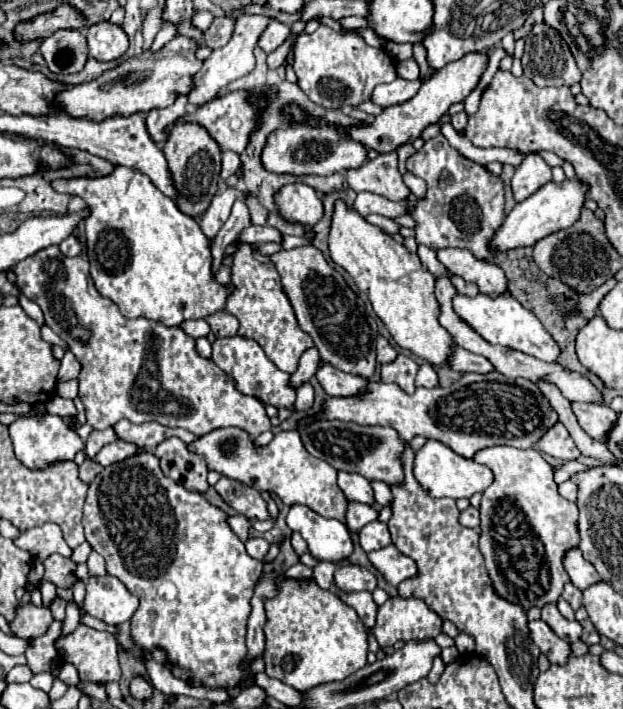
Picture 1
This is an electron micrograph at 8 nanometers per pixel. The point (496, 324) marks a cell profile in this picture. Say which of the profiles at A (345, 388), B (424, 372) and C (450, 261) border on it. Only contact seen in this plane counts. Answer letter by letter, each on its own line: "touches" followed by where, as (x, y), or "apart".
A: apart
B: apart
C: touches (493, 296)

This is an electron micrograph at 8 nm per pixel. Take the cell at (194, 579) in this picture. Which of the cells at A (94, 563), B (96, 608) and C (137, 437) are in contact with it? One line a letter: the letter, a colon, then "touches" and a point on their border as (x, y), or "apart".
A: touches (103, 558)
B: touches (128, 589)
C: touches (147, 450)

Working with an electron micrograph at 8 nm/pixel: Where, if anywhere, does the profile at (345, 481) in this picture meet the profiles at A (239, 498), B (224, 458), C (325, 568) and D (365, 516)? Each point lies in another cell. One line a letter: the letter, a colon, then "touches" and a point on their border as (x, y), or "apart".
A: apart
B: touches (340, 487)
C: apart
D: touches (359, 502)

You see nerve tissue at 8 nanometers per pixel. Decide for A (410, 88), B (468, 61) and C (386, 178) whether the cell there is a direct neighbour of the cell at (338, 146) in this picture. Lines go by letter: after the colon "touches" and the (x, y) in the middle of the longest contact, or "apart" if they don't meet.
A: apart
B: touches (355, 139)
C: touches (356, 168)

